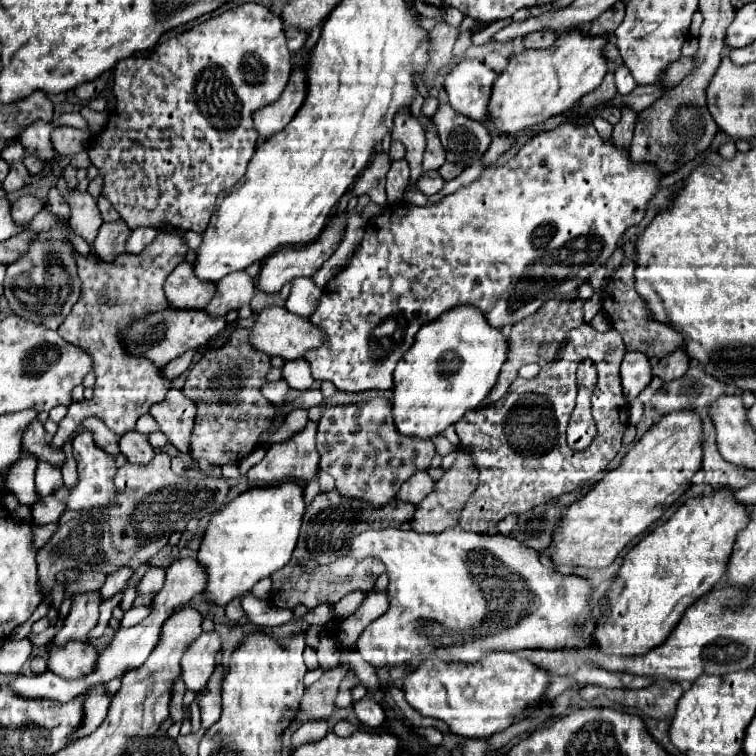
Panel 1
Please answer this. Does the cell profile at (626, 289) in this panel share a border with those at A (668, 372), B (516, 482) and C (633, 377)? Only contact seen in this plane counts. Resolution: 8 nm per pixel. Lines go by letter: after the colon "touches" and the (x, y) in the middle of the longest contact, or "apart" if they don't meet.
A: touches (672, 351)
B: touches (621, 337)
C: touches (640, 352)

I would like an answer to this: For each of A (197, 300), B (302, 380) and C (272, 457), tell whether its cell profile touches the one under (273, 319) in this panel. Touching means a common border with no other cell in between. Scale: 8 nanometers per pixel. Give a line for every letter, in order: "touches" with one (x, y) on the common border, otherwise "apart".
A: apart
B: touches (294, 359)
C: apart

